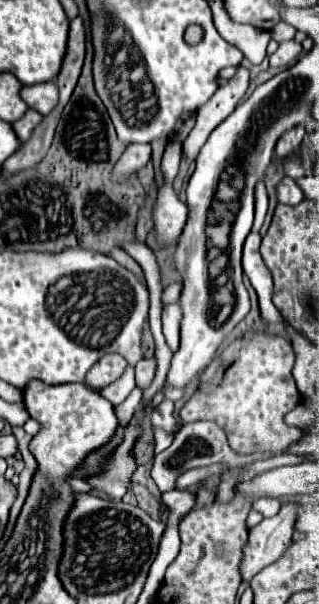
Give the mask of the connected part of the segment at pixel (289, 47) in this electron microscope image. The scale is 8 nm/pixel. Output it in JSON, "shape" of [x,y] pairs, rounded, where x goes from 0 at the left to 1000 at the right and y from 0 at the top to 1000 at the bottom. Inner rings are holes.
{"shape":[[[922,65],[884,68],[871,81],[846,91],[846,111],[909,111],[934,98],[940,88],[947,88],[940,71],[928,71]]]}

